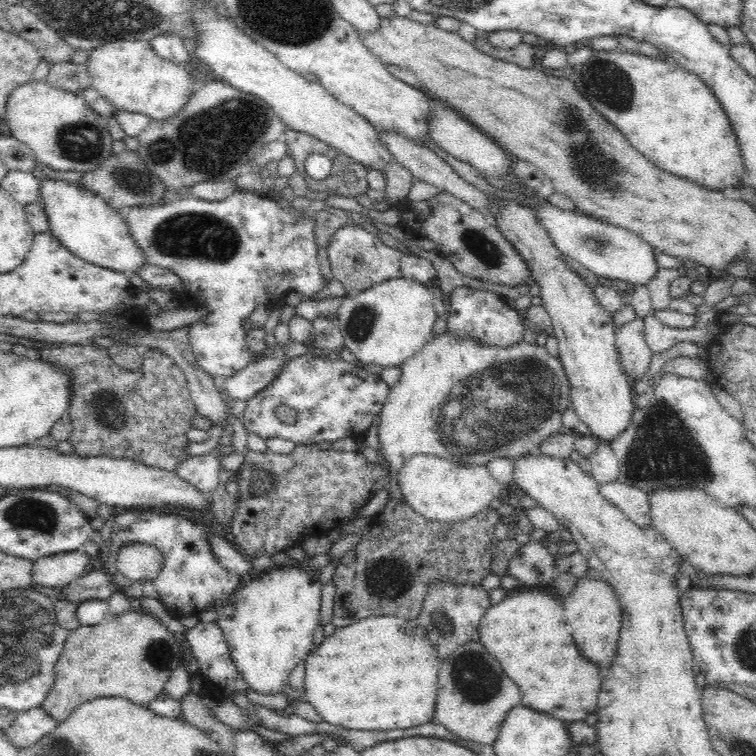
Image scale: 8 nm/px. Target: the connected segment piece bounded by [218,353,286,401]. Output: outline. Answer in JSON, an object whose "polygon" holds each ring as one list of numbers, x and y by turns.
{"polygon":[[277,353,270,357,262,357,258,361,251,361,242,370,219,381,218,391,222,393,224,400,246,401,270,384,285,358,286,356]]}

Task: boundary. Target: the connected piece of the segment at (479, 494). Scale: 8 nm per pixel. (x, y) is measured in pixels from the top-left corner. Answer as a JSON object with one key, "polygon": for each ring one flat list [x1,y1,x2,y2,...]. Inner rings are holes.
{"polygon":[[434,455,413,456,400,470,397,480,402,500,428,520,428,524,455,523,470,518,489,508,490,502,498,499,504,487,485,465,458,465]]}

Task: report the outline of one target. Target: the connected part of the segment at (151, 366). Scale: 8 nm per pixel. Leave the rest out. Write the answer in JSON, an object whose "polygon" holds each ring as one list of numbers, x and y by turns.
{"polygon":[[33,340,38,359,62,367,68,375,70,397,68,411,72,423,72,432,68,436,74,453,80,456,109,456,130,459,150,468,172,471,176,464,186,460,184,448,191,443,186,439,186,431,192,427,191,419,197,415,190,398,189,386,184,371,159,348,144,349,145,363,137,371,128,371,112,363,106,349,92,342,78,344,50,343]]}

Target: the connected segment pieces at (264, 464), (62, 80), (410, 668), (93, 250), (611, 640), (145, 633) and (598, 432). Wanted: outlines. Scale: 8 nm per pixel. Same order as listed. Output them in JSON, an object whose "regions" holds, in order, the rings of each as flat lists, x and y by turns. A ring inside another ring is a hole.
{"regions":[[[319,444,296,445,289,453,274,453,270,450,257,452,248,449,242,453,242,464,240,470,236,472,238,489,236,492,236,512,232,516,230,531,234,535,235,542,244,550,244,554,252,556,254,559,259,556,274,556,275,554,290,548,301,546,302,540,307,536,327,537,332,530,338,530,343,524,347,524,358,518,357,512,381,489,388,484,387,472,379,463,369,462,362,453,357,451,335,451,334,449,323,450]],[[72,62,53,63,45,81,54,88,79,93,93,86,87,65]],[[368,616,356,624,338,628,319,646,308,652,304,667,304,692,299,700,311,704,323,721,352,730,402,730,426,724,434,716,436,680,442,660,428,634,416,620,402,620,396,616]],[[44,180,40,183,41,204,49,218,51,233,81,260,100,268,108,268,125,276,138,274,148,262,131,235,128,223,118,210,78,183]],[[578,578,578,586,574,587,566,600,561,601,564,602,564,618,574,628,572,636,580,654,597,664,601,671,606,672,616,658,622,630,622,608,614,589,602,579]],[[127,611,118,616,108,614,98,626,80,626,69,632,54,668,54,681,40,707,54,720,63,721,78,704,98,696,122,696,134,704,146,706,164,690,164,684,182,662,181,652,180,636,169,632,158,619,147,613]],[[499,202,502,206,494,222,504,238,524,257,532,269,532,278,541,289,539,296,551,316,559,342,559,359,569,380,571,406,580,421,589,426,591,435,610,443,631,423,636,409,633,386,622,371,617,354,612,314,596,301,592,287,586,286,582,278,572,272,558,247,548,238,544,226,536,223,535,213,530,208,522,202]]]}

